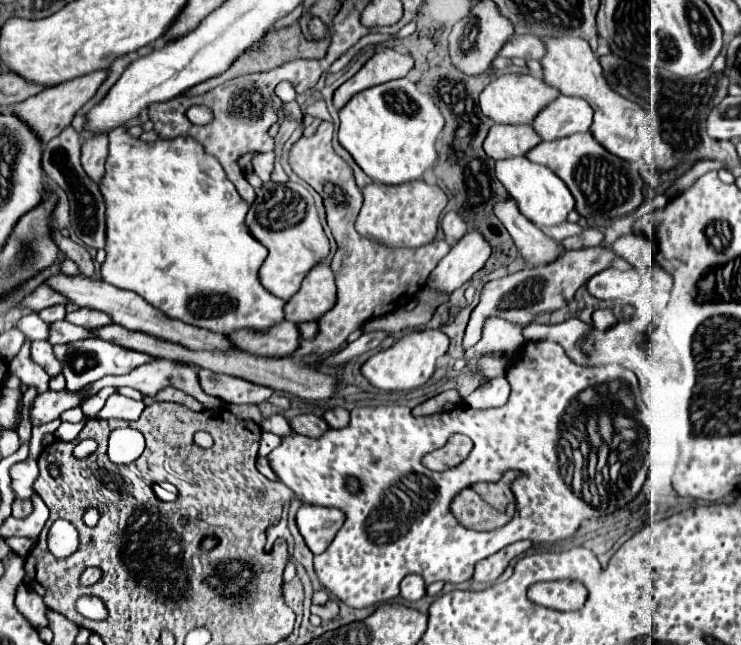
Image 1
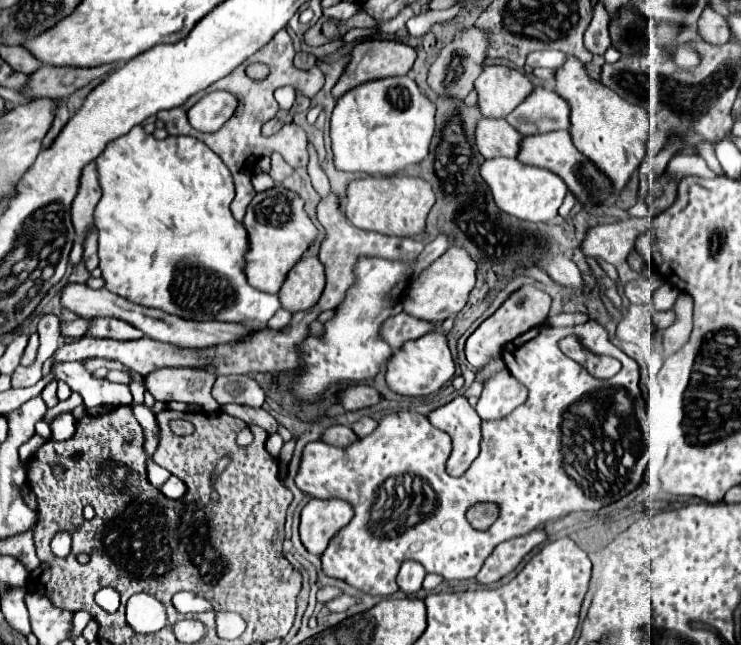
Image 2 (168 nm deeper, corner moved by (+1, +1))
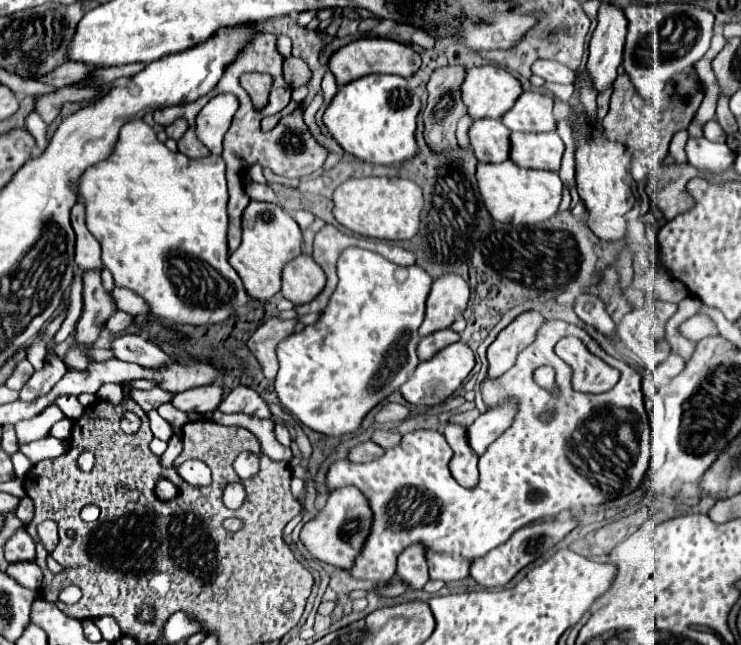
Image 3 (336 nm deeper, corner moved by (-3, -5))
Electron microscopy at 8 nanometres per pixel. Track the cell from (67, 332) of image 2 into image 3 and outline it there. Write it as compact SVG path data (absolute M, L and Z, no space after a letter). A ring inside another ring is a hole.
M115 312L113 314L113 320L109 320L109 330L113 332L113 334L123 334L123 332L127 332L131 326L133 326L133 316L129 316L127 312Z

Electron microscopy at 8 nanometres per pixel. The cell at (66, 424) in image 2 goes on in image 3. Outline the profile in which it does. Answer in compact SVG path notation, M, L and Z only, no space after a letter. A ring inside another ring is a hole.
M41 438L37 442L29 442L29 444L21 444L19 450L35 464L39 460L45 458L57 458L63 452L67 452L67 442L65 440L57 440L57 438Z

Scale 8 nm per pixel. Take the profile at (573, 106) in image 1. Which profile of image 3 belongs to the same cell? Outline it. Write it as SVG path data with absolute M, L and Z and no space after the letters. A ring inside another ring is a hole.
M523 92L503 114L501 122L511 132L553 132L553 98L541 92Z

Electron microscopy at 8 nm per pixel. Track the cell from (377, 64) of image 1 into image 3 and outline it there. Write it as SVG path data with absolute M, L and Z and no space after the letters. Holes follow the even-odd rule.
M359 38L339 48L329 58L329 70L335 74L337 86L345 86L347 82L367 74L397 74L397 76L409 78L419 70L419 66L421 66L421 56L411 46L405 46L393 40L383 40L383 38Z

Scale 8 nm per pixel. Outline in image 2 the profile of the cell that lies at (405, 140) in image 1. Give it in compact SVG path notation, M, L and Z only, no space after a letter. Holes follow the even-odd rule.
M393 76L383 80L365 82L337 100L331 114L331 144L335 154L335 166L347 172L363 172L369 176L395 176L411 164L419 164L427 158L429 142L435 134L435 102L421 94L415 80L409 76Z

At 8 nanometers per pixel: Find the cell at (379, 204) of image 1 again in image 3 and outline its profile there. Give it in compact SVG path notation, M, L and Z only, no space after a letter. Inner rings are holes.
M351 178L333 192L333 218L347 230L379 240L409 240L419 228L421 188L405 178Z

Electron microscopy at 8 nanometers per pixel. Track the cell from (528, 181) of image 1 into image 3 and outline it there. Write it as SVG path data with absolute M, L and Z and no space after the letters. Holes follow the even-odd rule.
M511 160L499 162L499 164L477 164L477 182L481 198L497 222L505 224L539 224L549 220L559 204L561 204L561 190L563 182L557 172L549 170L527 170L519 168Z

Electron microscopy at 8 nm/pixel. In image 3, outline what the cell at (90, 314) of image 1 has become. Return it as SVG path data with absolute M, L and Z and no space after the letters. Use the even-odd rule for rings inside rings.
M135 334L117 336L113 342L113 352L117 354L117 358L125 362L135 362L143 368L153 368L153 370L161 370L173 362L161 348L147 342L145 336L135 336Z

